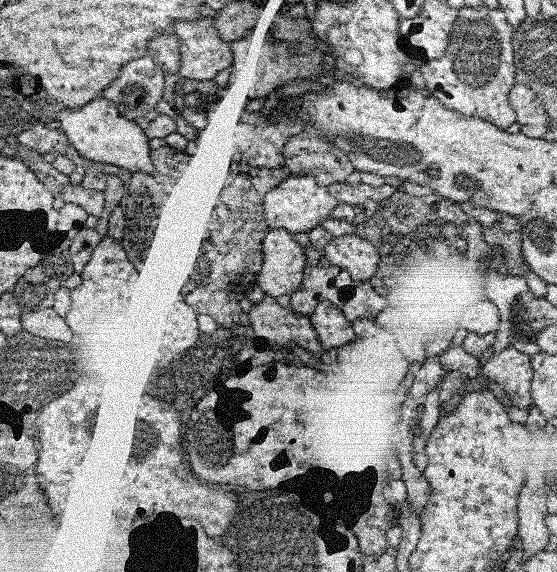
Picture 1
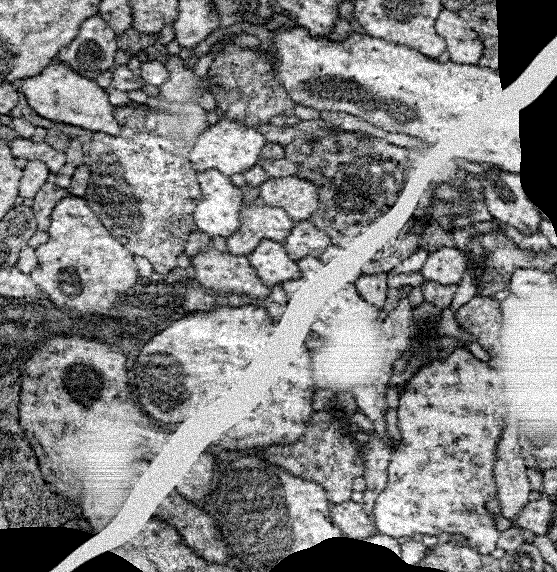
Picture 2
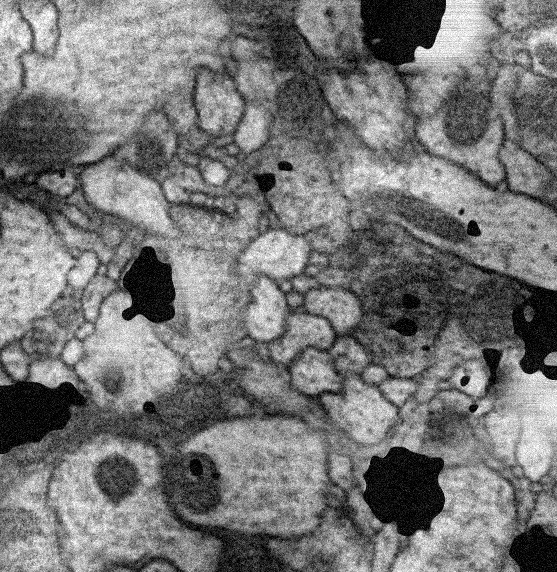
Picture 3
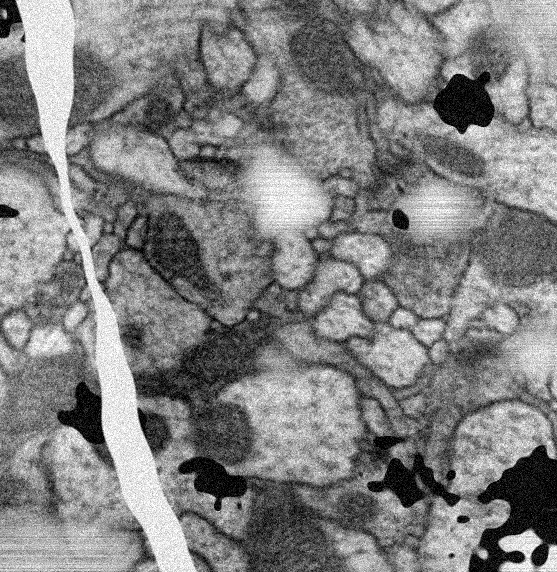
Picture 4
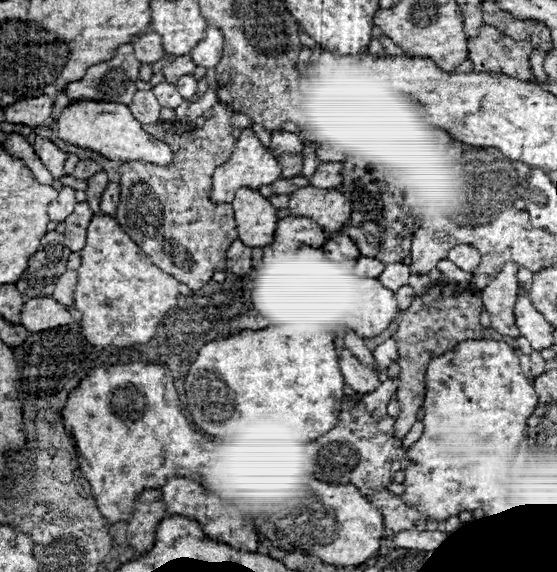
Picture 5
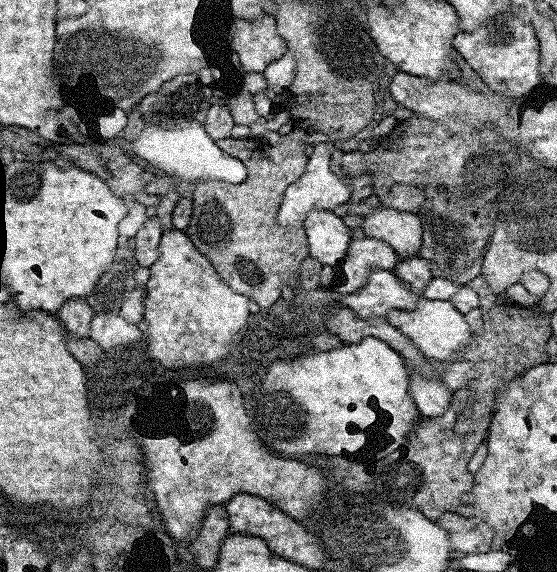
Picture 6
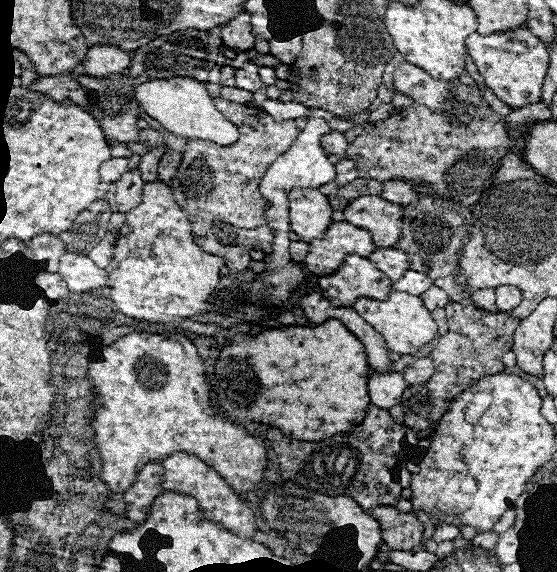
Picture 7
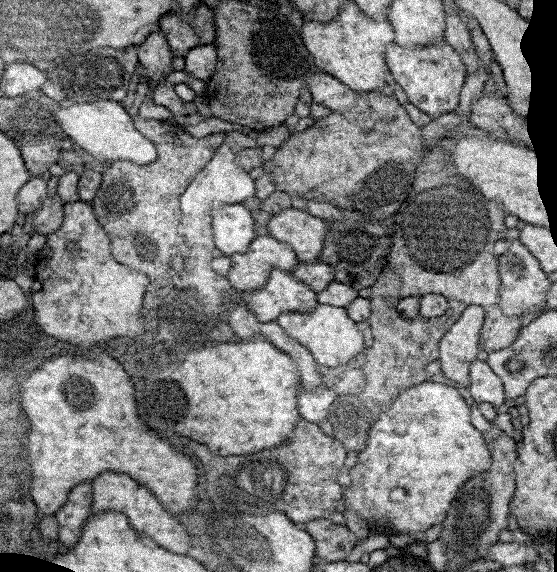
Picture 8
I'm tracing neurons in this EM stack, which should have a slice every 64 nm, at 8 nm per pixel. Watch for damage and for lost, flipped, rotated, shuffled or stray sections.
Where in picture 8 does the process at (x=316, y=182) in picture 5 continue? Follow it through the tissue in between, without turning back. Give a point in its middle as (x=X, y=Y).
(x=318, y=210)

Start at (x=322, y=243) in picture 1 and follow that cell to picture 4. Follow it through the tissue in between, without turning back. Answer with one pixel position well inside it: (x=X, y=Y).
(x=330, y=230)

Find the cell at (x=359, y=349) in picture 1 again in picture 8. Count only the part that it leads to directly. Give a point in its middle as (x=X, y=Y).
(x=335, y=340)

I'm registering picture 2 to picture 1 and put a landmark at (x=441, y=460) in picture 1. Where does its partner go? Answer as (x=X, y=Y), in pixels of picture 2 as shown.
(x=410, y=410)

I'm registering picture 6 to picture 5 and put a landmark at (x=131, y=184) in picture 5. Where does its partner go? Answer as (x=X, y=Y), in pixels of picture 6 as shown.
(x=203, y=199)

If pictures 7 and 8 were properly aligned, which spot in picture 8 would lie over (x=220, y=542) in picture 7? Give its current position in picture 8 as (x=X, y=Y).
(x=151, y=559)

